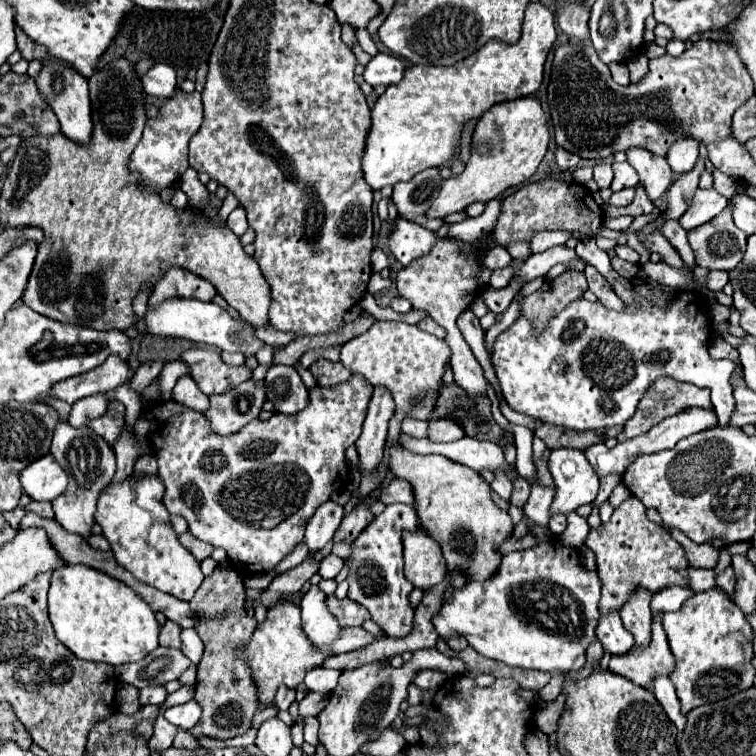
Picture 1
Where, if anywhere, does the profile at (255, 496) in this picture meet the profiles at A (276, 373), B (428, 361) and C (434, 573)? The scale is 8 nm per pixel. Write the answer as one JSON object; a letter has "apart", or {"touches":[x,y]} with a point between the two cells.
{"A":{"touches":[297,411]},"B":{"touches":[364,378]},"C":"apart"}

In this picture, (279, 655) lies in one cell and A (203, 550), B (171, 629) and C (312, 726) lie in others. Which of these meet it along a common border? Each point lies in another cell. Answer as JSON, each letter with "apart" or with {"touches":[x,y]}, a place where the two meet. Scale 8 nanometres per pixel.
{"A":"apart","B":"apart","C":"apart"}

